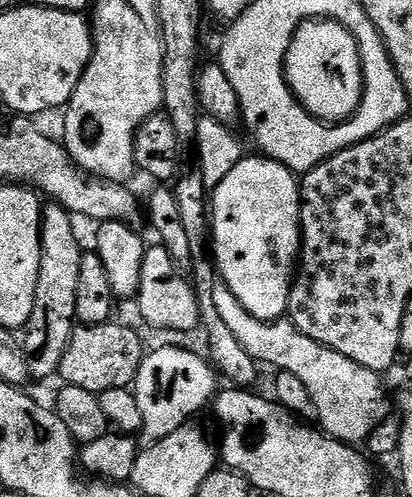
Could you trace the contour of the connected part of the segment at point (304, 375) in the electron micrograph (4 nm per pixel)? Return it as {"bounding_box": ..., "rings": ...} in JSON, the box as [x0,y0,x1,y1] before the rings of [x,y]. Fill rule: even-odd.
{"bounding_box":[214,282,391,446],"rings":[[[223,282],[215,285],[214,296],[224,324],[253,360],[262,365],[270,364],[277,372],[295,374],[295,378],[307,386],[307,394],[311,394],[317,408],[316,419],[321,420],[320,431],[325,435],[357,446],[368,440],[371,430],[391,415],[391,396],[389,400],[378,373],[359,366],[359,362],[351,362],[351,358],[343,358],[343,354],[315,342],[315,338],[307,338],[307,334],[300,332],[287,318],[260,320],[247,314],[239,298],[235,298]]]}

